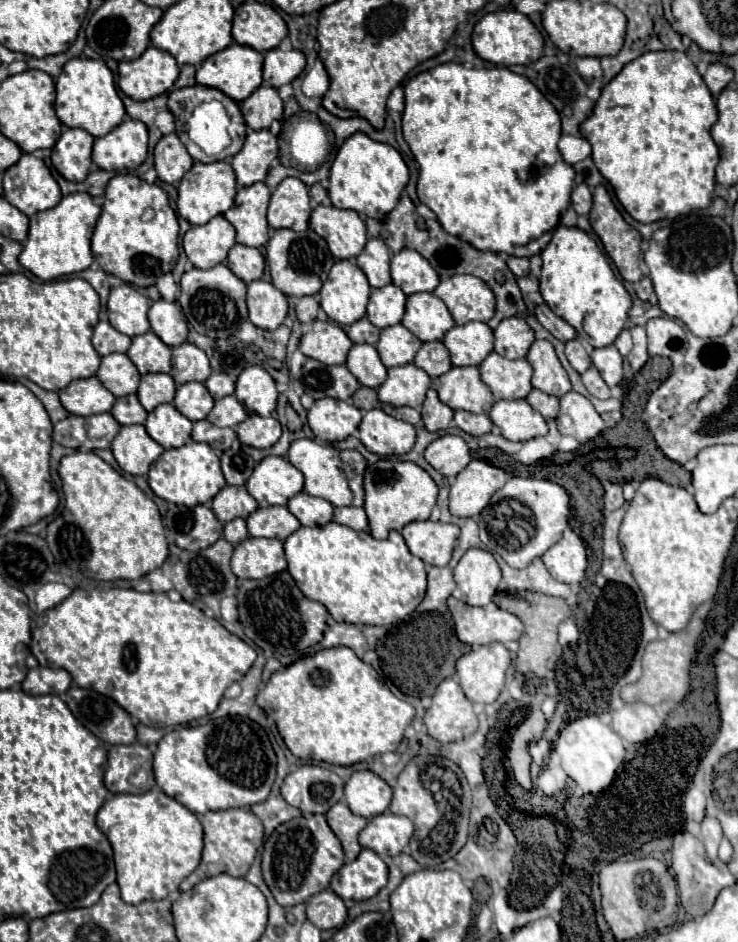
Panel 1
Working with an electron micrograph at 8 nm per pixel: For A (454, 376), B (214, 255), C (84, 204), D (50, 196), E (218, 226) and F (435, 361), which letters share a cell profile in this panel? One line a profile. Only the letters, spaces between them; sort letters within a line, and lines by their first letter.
A
B E
C
D
F

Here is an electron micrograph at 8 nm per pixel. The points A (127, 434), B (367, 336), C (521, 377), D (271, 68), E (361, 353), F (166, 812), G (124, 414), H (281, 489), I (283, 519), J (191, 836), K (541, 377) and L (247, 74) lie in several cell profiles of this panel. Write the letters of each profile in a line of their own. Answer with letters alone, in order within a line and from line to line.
A
B
C
D
E
F J
G
H
I
K
L

